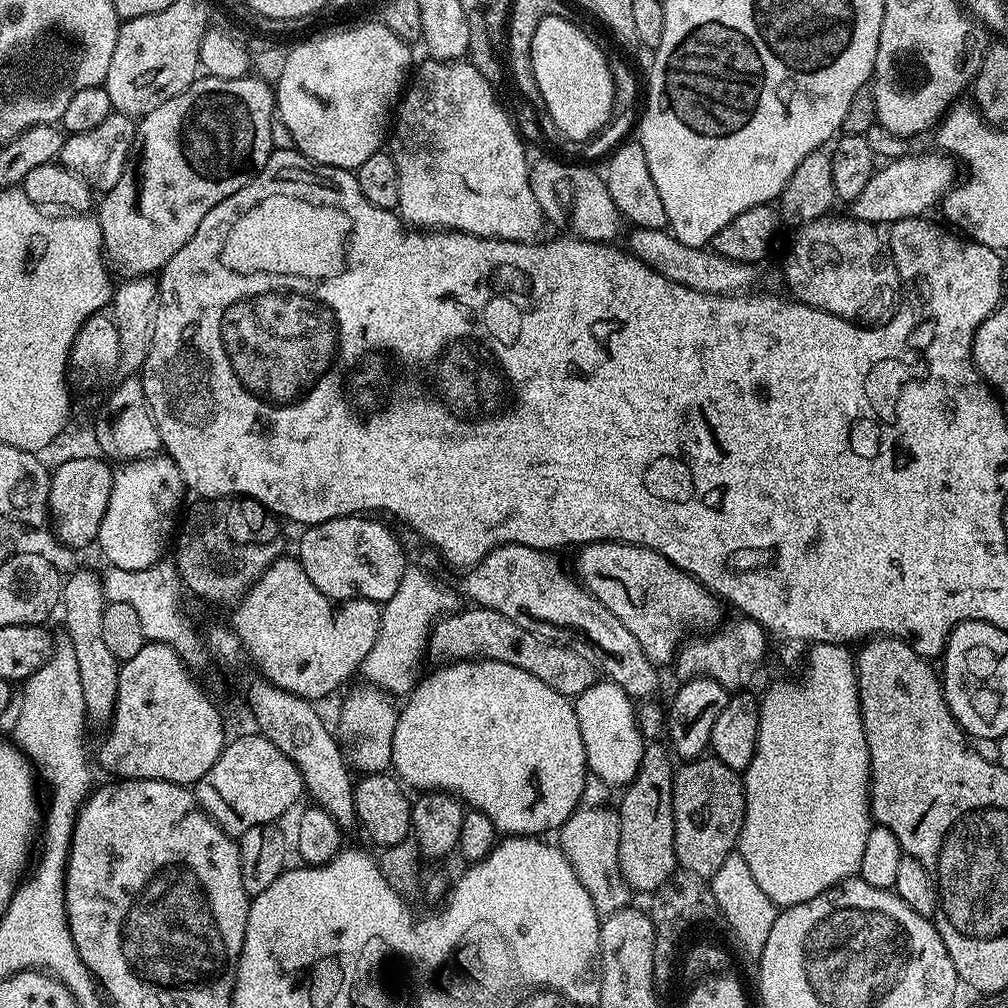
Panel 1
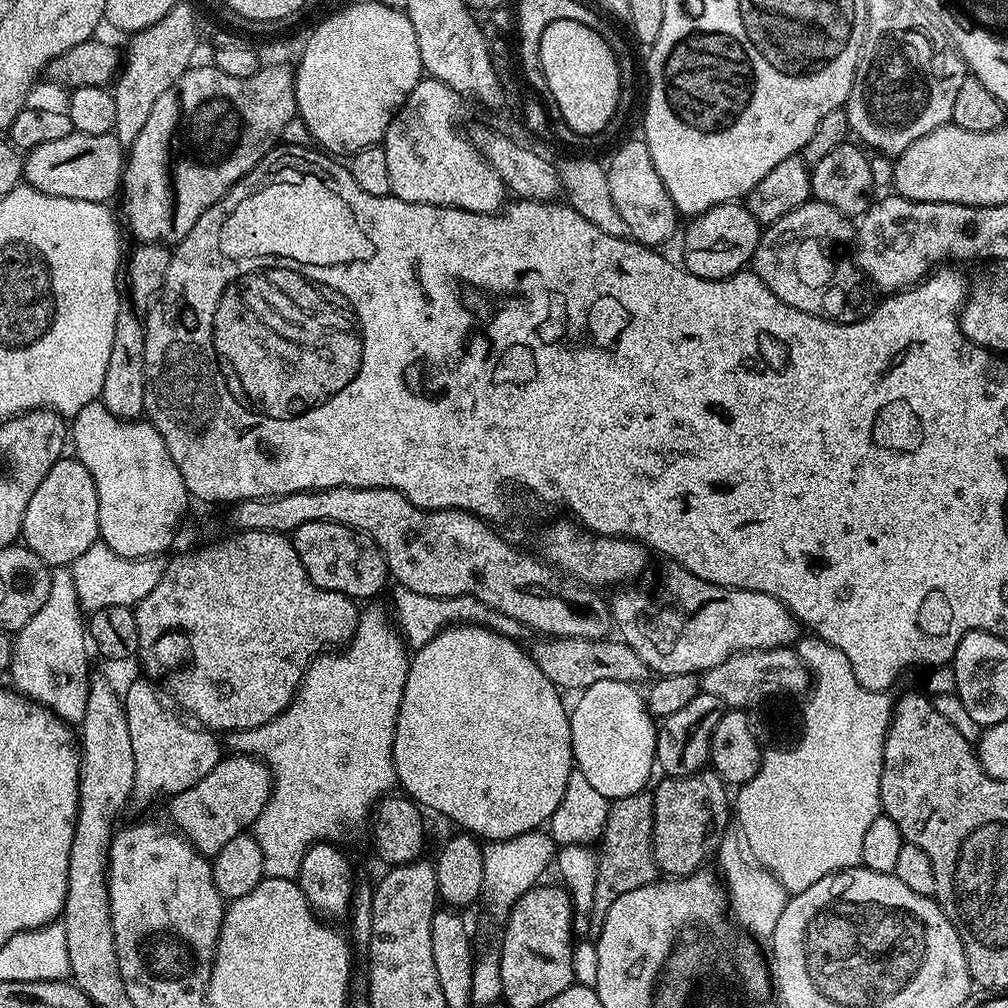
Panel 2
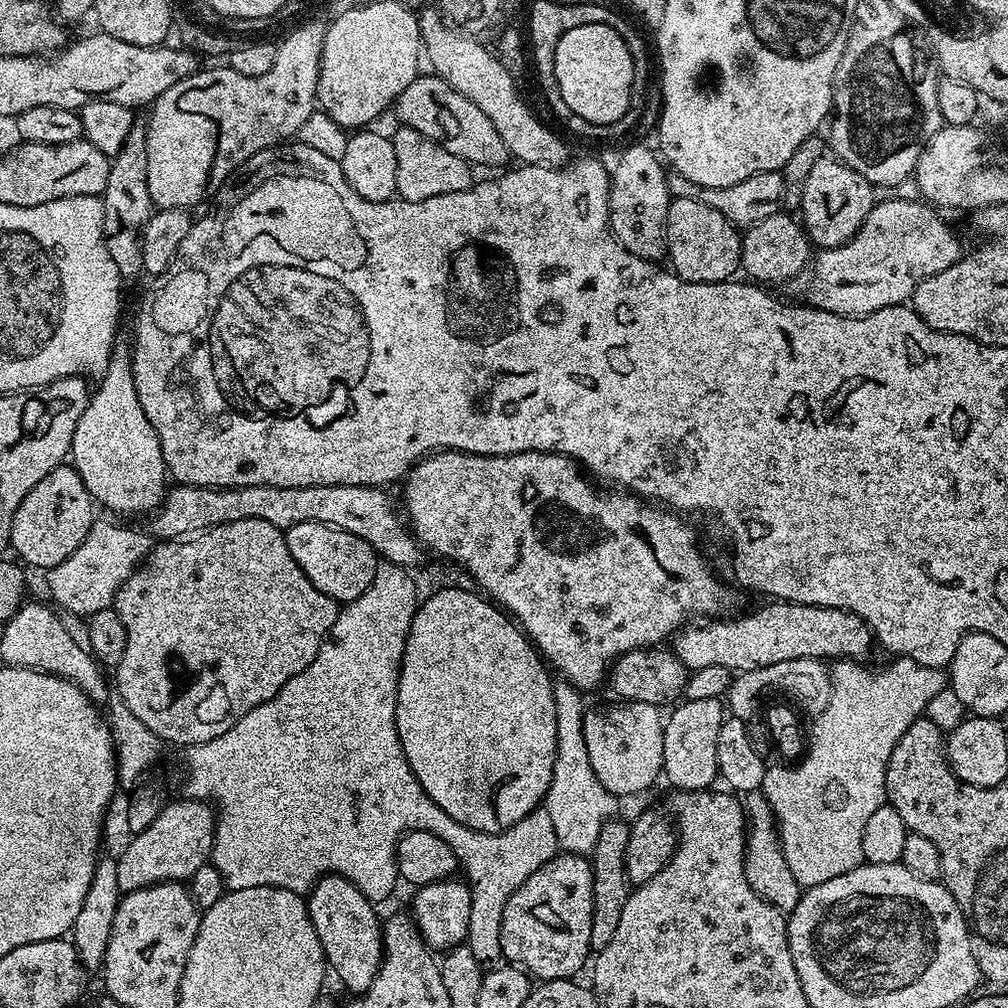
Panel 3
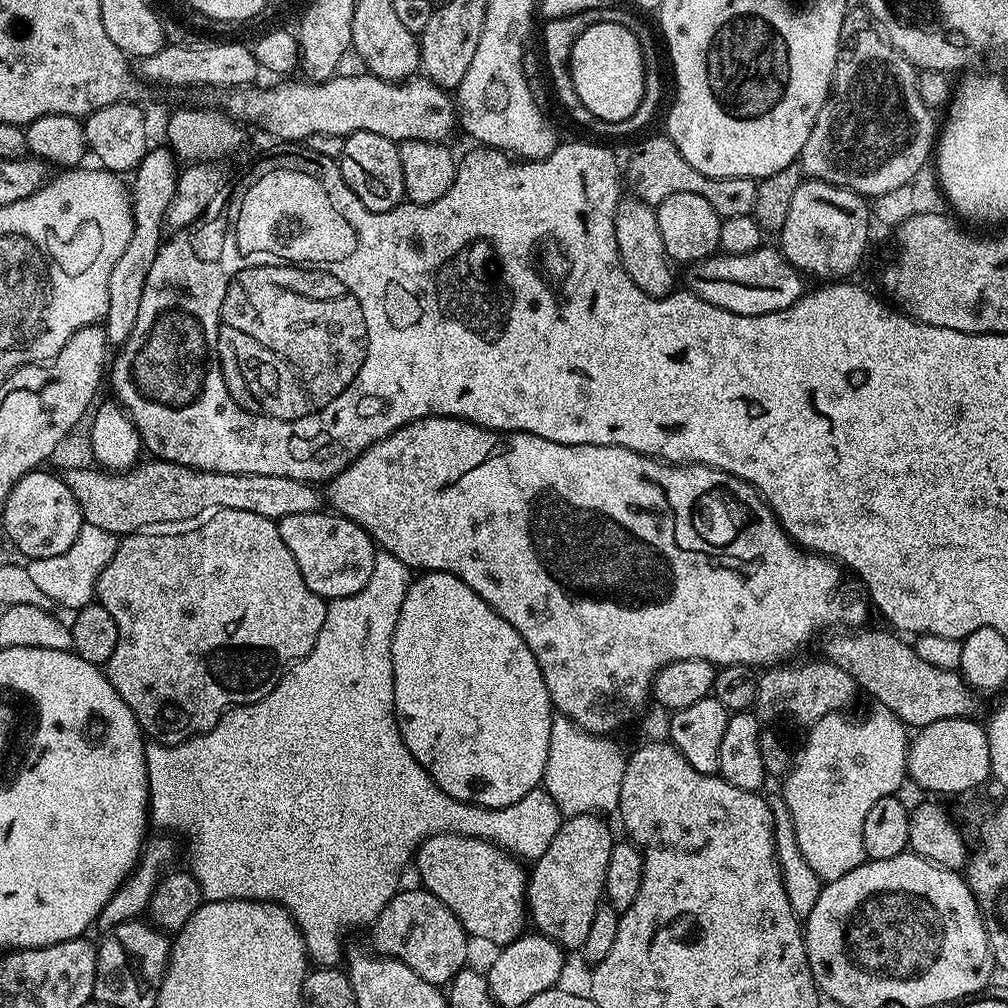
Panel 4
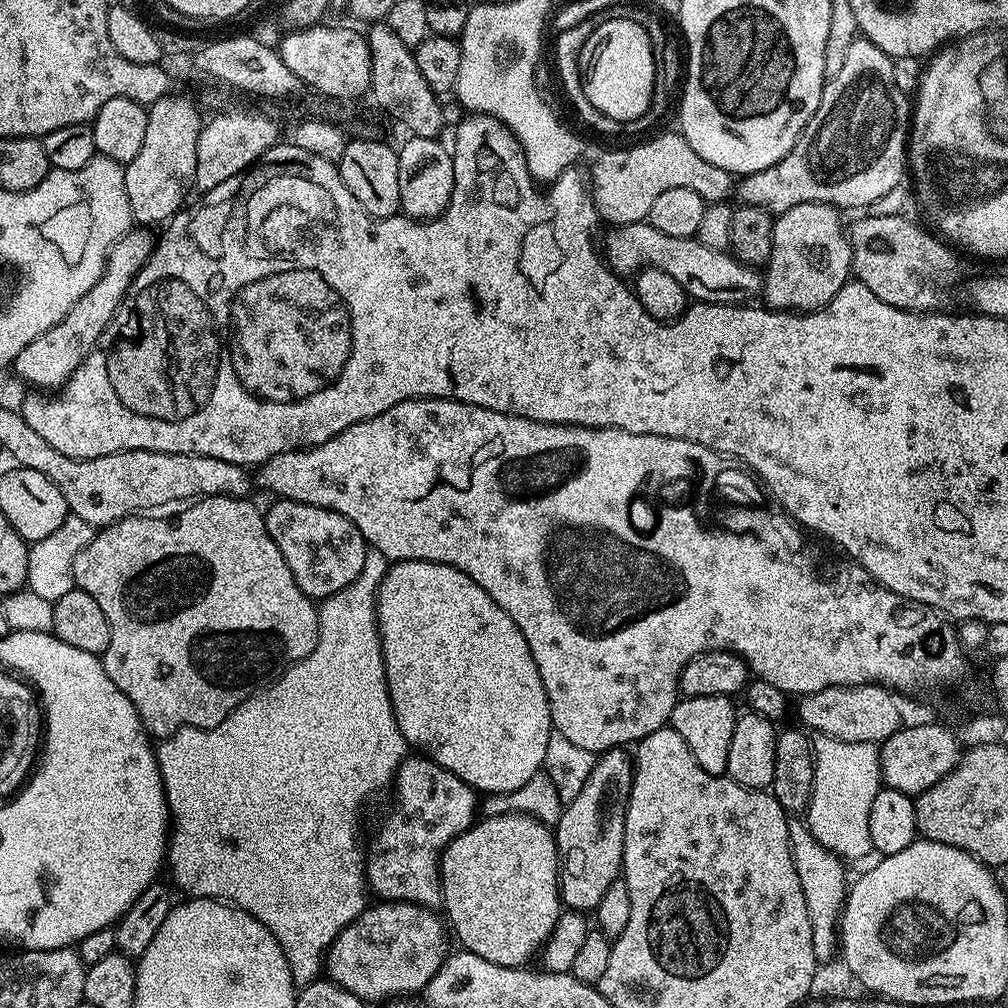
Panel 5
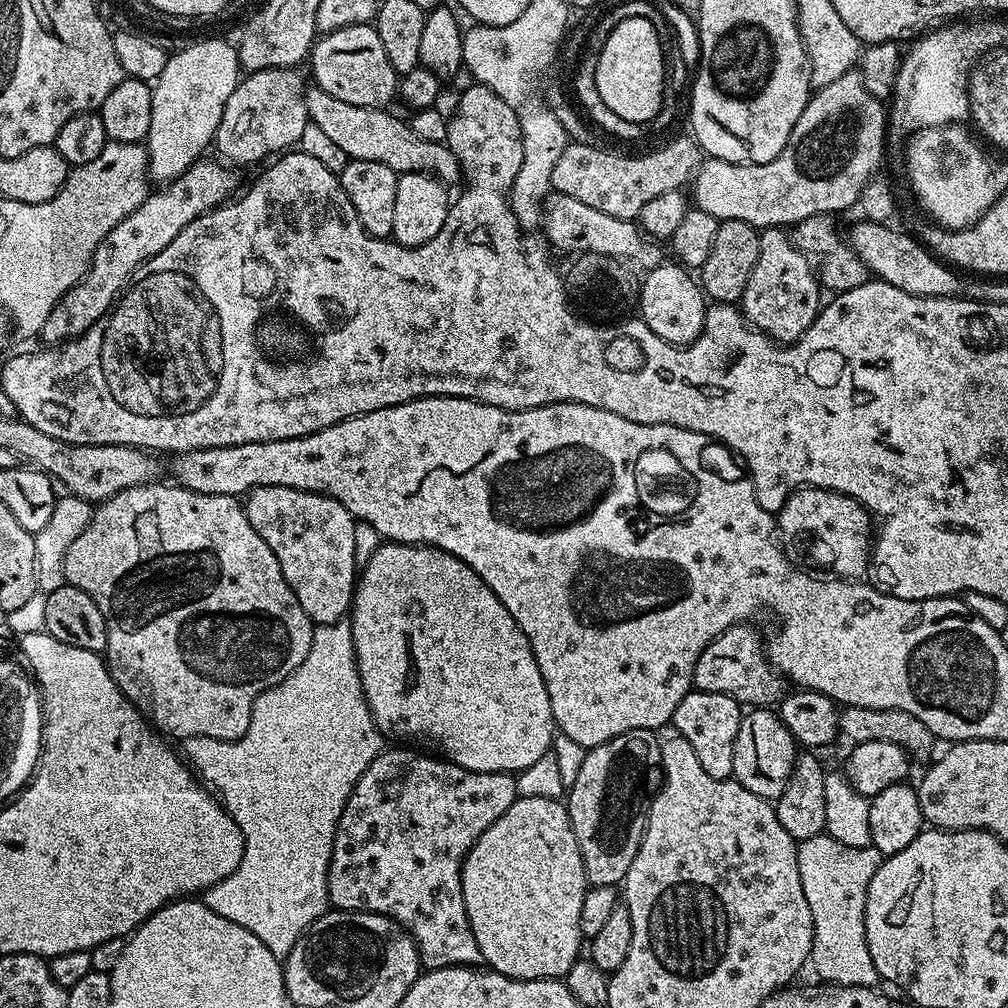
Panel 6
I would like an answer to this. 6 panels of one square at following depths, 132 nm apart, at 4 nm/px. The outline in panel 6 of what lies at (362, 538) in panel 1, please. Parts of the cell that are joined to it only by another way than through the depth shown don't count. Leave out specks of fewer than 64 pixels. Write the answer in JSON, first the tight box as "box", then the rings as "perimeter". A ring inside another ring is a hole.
{"box":[243,486,358,625],"perimeter":[[[262,486],[253,488],[243,501],[246,518],[250,518],[250,526],[274,550],[274,558],[278,558],[278,566],[282,566],[282,574],[294,590],[294,598],[298,598],[298,606],[306,610],[313,625],[337,624],[349,615],[352,607],[352,593],[356,590],[358,565],[354,554],[354,526],[356,521],[334,498],[322,492],[307,492],[290,486]]]}

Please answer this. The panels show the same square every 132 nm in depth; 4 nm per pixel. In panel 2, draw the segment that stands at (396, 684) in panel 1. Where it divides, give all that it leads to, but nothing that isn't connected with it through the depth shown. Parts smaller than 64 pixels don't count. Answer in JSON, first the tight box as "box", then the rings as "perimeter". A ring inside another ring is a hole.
{"box":[390,586,530,650],"perimeter":[[[399,586],[393,589],[390,616],[407,647],[412,650],[426,646],[442,629],[451,628],[454,624],[472,624],[475,628],[489,628],[492,632],[509,636],[517,642],[530,632],[525,624],[518,622],[518,618],[510,618],[510,614],[502,614],[486,606],[486,602],[478,602],[478,598],[473,596],[427,596],[414,594]]]}

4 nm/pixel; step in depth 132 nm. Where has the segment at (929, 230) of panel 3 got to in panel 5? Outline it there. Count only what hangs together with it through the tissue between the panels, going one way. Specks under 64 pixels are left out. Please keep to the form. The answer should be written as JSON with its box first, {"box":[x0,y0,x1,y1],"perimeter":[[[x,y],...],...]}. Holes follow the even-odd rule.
{"box":[602,222,764,305],"perimeter":[[[647,222],[622,224],[611,231],[604,244],[602,240],[602,252],[608,267],[621,278],[631,277],[643,268],[666,270],[666,274],[670,274],[670,278],[674,278],[674,282],[678,282],[693,301],[701,304],[743,305],[761,295],[764,287],[761,269],[744,264],[731,251],[710,250],[710,246],[702,246],[700,240],[691,236],[674,238],[670,234],[662,234],[662,230]]]}

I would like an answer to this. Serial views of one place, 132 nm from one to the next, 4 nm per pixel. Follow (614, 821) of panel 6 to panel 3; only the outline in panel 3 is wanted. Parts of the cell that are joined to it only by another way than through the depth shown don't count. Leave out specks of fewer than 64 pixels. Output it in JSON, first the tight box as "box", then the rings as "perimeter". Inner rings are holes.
{"box":[500,852,594,982],"perimeter":[[[564,852],[534,870],[502,910],[500,955],[540,982],[570,980],[590,960],[590,922],[594,910],[592,861],[588,856]]]}

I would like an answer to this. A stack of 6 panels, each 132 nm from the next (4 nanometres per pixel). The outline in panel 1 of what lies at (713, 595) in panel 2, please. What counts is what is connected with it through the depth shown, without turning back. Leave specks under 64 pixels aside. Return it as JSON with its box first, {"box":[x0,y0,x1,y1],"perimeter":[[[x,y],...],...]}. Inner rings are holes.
{"box":[575,542,722,666],"perimeter":[[[597,542],[585,544],[577,552],[580,553],[576,556],[575,575],[579,583],[583,584],[591,596],[598,598],[598,602],[602,602],[602,606],[606,606],[606,610],[610,610],[610,614],[614,614],[614,618],[618,618],[618,622],[622,622],[622,626],[626,626],[626,630],[634,634],[634,638],[638,638],[638,646],[642,646],[646,658],[650,658],[657,666],[663,666],[675,654],[684,632],[691,628],[711,629],[712,619],[719,614],[720,608],[722,609],[721,601],[700,581],[680,568],[675,568],[665,556],[649,548],[637,544]]]}

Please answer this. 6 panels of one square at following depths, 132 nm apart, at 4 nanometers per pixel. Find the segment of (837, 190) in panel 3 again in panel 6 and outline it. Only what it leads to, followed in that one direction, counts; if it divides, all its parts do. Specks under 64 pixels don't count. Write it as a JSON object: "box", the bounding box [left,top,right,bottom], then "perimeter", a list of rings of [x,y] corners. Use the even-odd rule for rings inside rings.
{"box":[738,227,822,345],"perimeter":[[[783,227],[766,228],[759,235],[758,260],[750,272],[738,307],[757,332],[765,332],[781,345],[794,344],[820,314],[822,289],[818,273],[813,261],[792,245],[792,237]]]}

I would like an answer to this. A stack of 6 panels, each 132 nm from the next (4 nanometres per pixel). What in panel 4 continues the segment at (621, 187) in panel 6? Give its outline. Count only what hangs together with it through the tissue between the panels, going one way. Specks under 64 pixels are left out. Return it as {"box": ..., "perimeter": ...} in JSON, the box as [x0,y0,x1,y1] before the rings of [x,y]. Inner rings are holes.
{"box":[626,134,758,218],"perimeter":[[[664,134],[650,137],[633,154],[632,161],[626,164],[626,180],[627,183],[628,180],[632,183],[631,191],[635,196],[647,204],[655,206],[666,198],[670,198],[670,194],[686,194],[689,192],[706,198],[706,202],[710,202],[710,206],[714,206],[714,210],[722,218],[753,215],[755,198],[758,193],[757,181],[751,176],[710,178],[706,174],[694,170],[694,166],[690,166],[690,162],[686,162],[686,158],[682,158],[678,146],[674,146],[674,142]]]}

